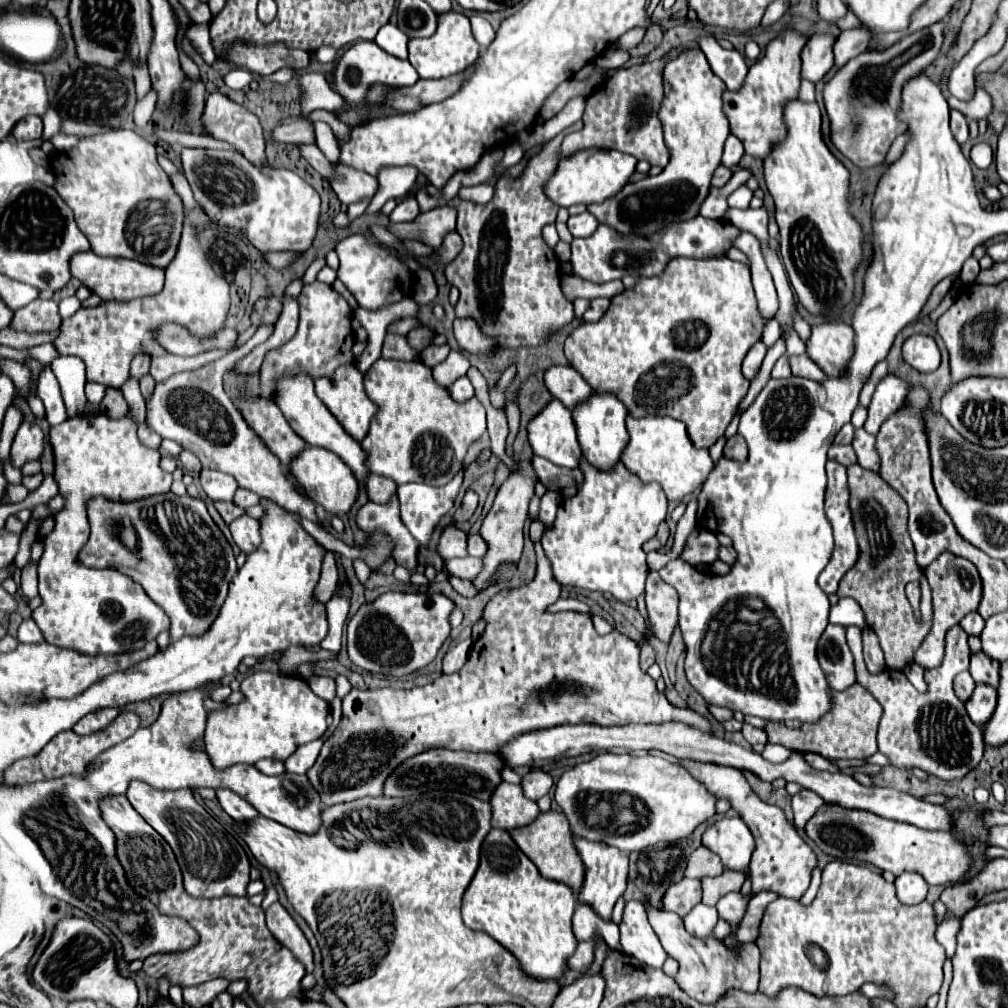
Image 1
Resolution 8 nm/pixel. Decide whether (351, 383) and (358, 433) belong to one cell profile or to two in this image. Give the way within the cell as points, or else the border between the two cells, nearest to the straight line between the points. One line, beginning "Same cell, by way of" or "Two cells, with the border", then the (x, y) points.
Same cell, by way of (356, 428)

